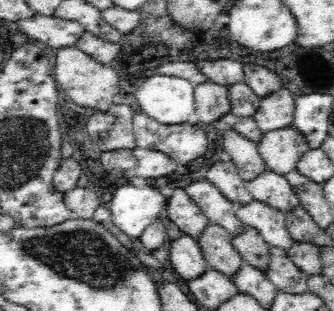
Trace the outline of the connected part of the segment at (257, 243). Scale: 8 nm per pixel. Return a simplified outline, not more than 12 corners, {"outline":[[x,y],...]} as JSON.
{"outline":[[245,227],[231,244],[245,264],[266,271],[270,246],[257,229]]}

